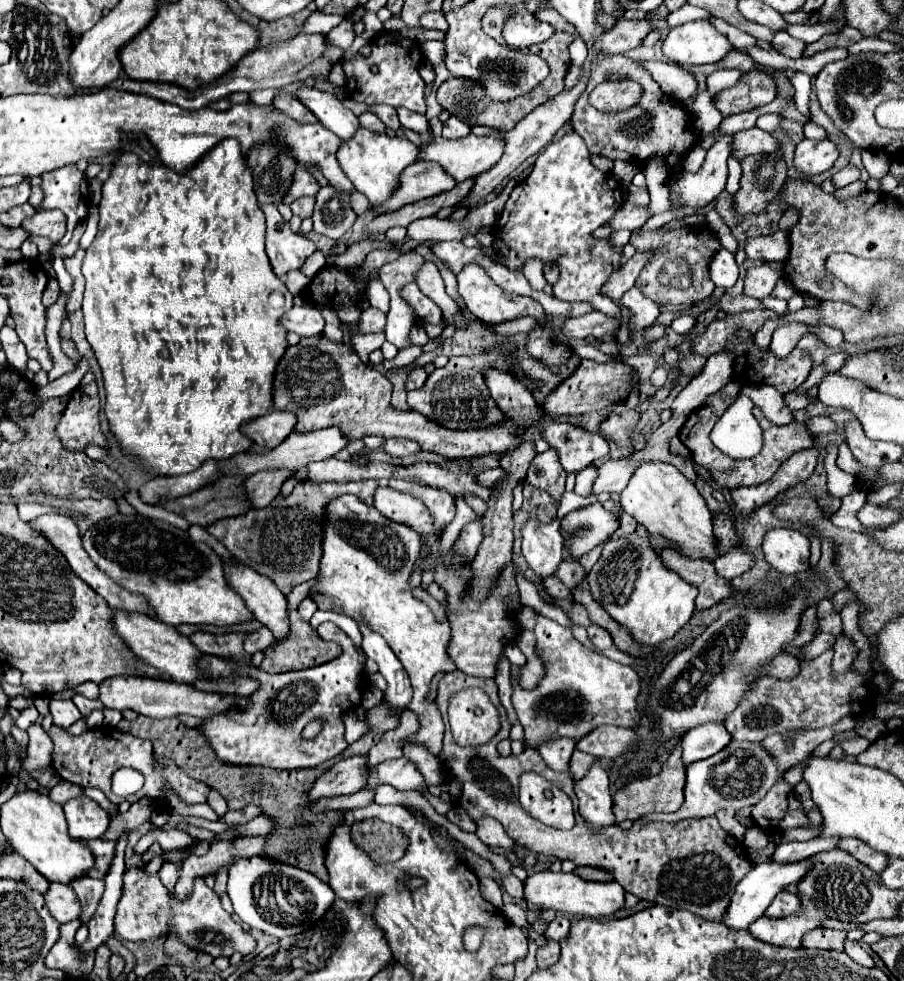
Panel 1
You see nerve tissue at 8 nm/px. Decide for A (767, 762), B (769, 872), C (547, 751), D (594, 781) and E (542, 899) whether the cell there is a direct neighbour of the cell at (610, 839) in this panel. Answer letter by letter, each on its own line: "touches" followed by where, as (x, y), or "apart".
A: touches (674, 821)
B: touches (734, 889)
C: touches (553, 768)
D: touches (590, 825)
E: touches (620, 885)

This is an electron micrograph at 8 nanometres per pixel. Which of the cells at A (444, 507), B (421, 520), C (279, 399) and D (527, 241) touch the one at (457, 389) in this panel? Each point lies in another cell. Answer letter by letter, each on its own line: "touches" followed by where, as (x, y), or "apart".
A: apart
B: apart
C: touches (451, 428)
D: apart

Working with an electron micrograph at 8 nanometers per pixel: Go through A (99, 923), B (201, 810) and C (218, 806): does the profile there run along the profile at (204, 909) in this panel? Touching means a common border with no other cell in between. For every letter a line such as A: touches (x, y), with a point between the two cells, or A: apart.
A: touches (117, 900)
B: apart
C: apart

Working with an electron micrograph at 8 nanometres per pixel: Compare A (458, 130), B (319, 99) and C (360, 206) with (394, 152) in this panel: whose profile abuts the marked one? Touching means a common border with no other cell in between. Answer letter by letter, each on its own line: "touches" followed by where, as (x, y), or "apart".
A: apart
B: touches (352, 135)
C: touches (365, 195)

